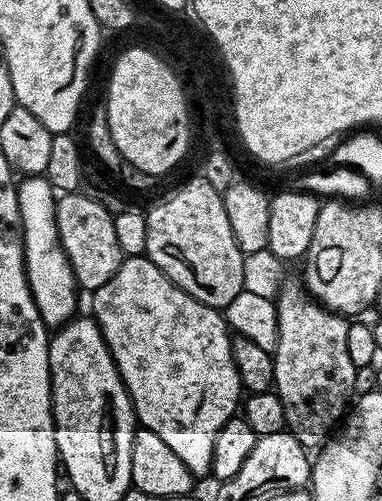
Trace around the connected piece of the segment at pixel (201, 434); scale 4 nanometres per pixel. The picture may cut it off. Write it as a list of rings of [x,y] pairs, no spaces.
[[[129,255],[121,259],[120,269],[112,275],[110,282],[95,289],[91,296],[91,315],[100,325],[100,333],[112,352],[137,421],[154,430],[154,434],[158,434],[158,438],[162,438],[162,442],[166,442],[166,446],[186,462],[193,477],[207,477],[212,470],[218,430],[226,426],[231,416],[237,415],[242,400],[240,375],[232,361],[232,336],[221,309],[200,304],[186,294],[147,255]]]

